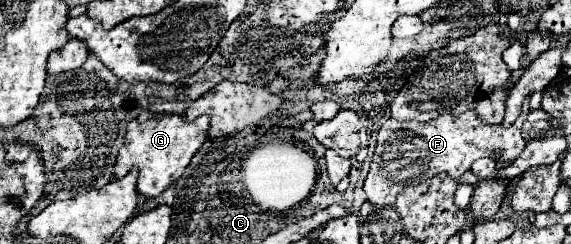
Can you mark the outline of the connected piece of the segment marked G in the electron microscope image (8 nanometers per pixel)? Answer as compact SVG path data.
M148 115L148 119L138 117L130 125L134 125L134 129L126 131L126 141L118 151L112 181L122 179L132 167L138 167L140 175L138 175L136 189L142 197L154 199L166 187L170 187L172 183L176 183L180 179L180 175L188 167L190 159L196 155L196 151L206 141L210 119L206 119L206 115L202 115L196 121L186 123L186 119L180 115Z

